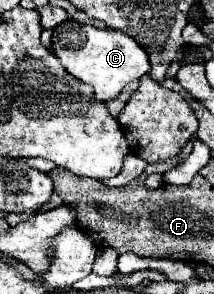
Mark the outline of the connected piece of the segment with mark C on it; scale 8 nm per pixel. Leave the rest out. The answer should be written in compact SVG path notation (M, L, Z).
M72 19L52 29L52 51L70 75L94 89L94 99L98 99L98 103L116 99L130 81L140 79L150 71L146 51L132 37L110 29L100 31Z

